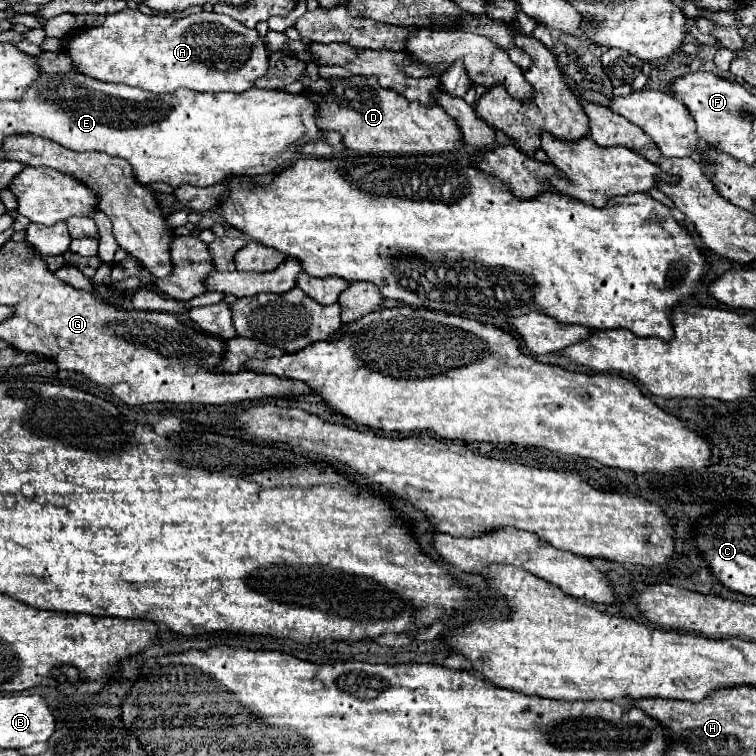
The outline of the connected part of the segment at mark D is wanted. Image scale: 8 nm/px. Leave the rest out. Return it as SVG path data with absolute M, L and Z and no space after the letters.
M319 66L319 80L311 80L307 72L297 80L305 86L303 94L317 104L317 126L339 132L345 148L365 154L447 152L461 140L457 124L439 104L411 104L395 90L381 88L375 78L351 74L341 66Z

